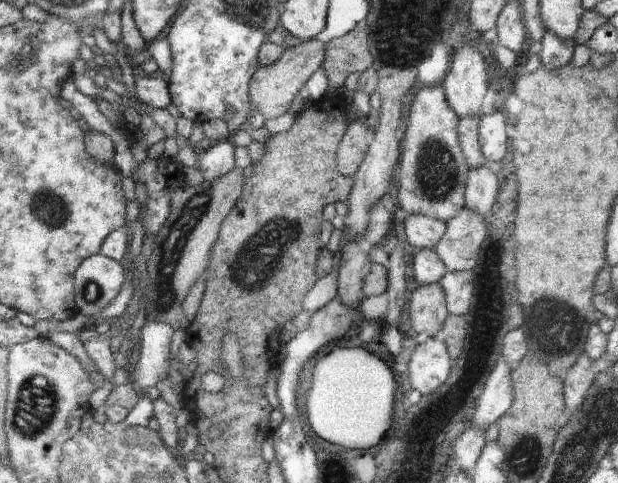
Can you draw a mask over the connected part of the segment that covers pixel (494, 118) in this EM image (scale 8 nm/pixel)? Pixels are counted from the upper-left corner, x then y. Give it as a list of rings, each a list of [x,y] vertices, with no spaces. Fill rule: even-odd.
[[[502,110],[481,115],[478,122],[479,146],[487,161],[502,162],[507,157],[510,140],[506,135],[506,124]]]

